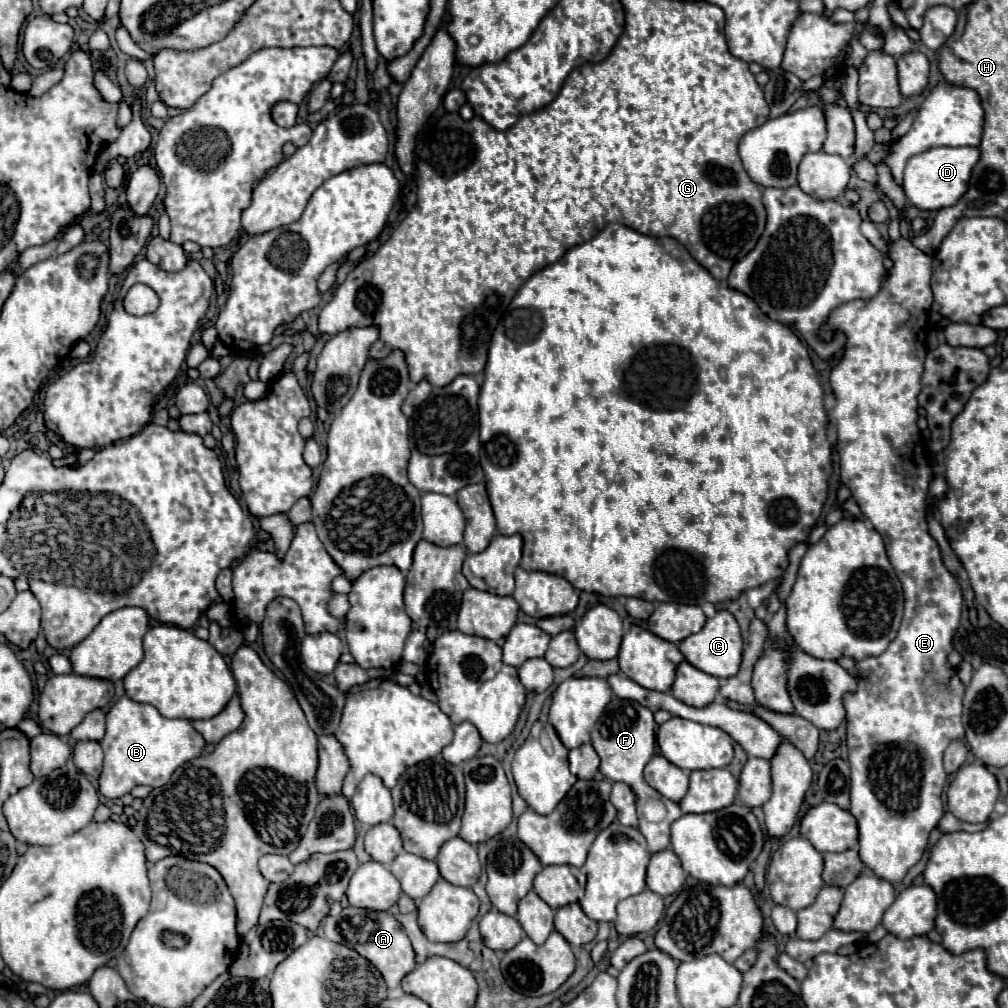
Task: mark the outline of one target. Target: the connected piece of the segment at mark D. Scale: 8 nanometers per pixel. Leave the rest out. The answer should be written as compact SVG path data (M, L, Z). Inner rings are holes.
M932 148L922 154L916 154L908 160L904 170L902 188L906 200L918 210L940 210L958 202L958 198L968 190L968 180L974 164L980 158L978 148Z

